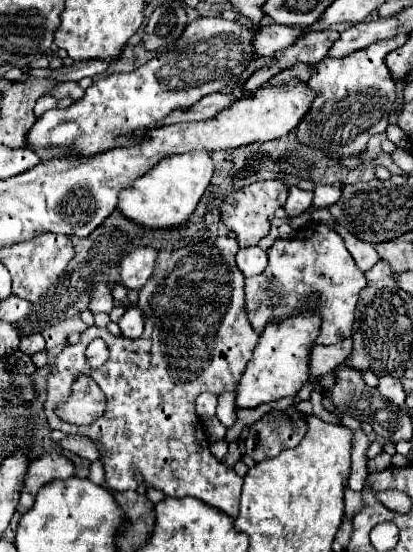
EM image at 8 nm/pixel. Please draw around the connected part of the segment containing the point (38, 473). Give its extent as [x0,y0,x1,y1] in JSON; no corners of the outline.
[21,453,73,509]

